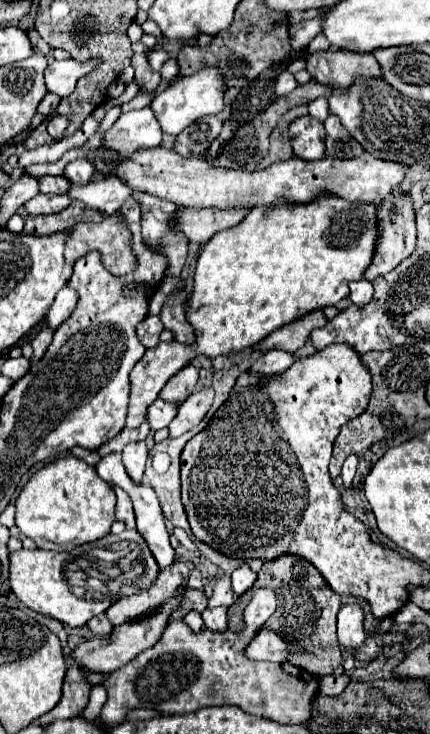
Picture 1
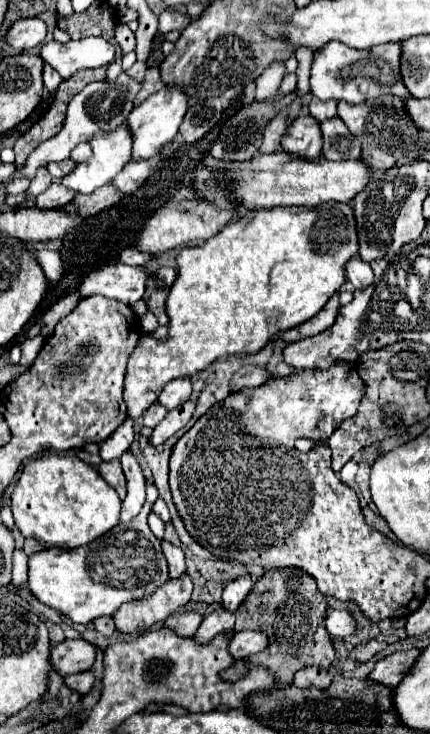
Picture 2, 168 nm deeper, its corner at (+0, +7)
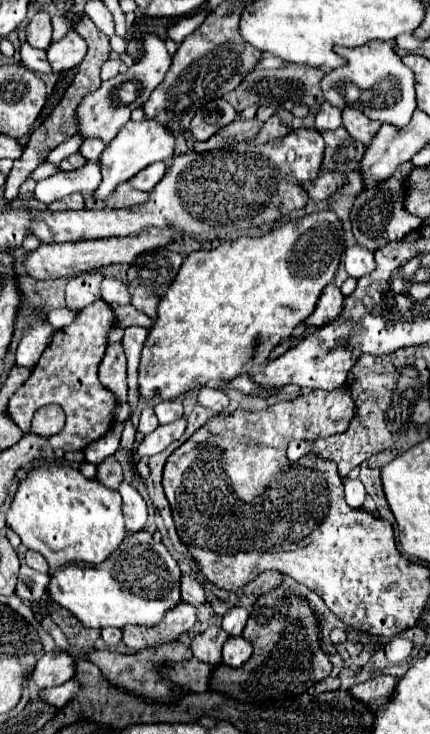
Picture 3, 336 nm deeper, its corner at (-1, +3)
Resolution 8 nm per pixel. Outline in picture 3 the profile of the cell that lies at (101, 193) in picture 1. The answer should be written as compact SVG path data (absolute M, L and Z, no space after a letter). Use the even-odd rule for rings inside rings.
M155 162L155 164L147 166L145 170L141 170L141 174L133 176L133 178L129 180L129 184L131 184L133 188L137 188L137 190L151 192L153 186L163 178L165 170L167 170L167 164L165 164L165 162Z

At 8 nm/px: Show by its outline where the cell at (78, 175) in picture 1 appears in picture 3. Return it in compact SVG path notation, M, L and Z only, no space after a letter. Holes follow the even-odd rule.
M87 138L81 146L81 154L89 160L89 162L97 162L97 158L101 156L101 152L105 150L105 142L99 138Z

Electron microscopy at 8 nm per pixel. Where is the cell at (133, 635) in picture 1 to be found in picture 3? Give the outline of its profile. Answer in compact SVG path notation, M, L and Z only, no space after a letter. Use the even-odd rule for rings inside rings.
M47 652L43 654L29 678L37 684L37 688L53 688L61 686L75 676L75 658L67 652Z

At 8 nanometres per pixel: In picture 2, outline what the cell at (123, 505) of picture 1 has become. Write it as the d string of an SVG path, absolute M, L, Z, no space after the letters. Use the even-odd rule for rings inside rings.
M120 460L102 462L102 464L98 466L98 472L100 472L100 476L106 476L106 482L118 492L120 498L126 496L126 478L124 478L124 474L122 474Z

